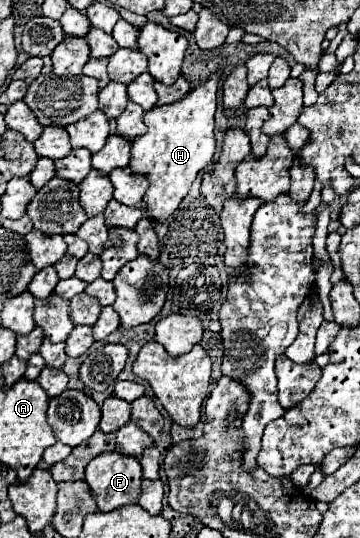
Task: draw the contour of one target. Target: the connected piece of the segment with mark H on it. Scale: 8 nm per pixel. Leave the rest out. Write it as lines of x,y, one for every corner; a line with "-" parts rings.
222,69
214,71
196,89
188,91
180,101
152,107
144,113
146,133
132,141
130,171
144,173
150,187
144,195
148,215
156,221
166,221
186,197
196,175
212,163
216,139
214,139
214,113
216,113
216,91

